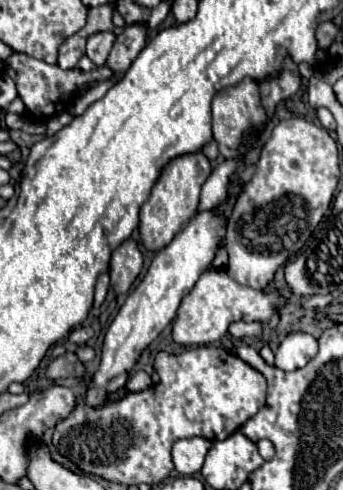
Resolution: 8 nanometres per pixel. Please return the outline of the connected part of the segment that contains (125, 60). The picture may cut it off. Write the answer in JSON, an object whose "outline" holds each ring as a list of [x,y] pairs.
{"outline":[[[142,23],[126,25],[126,29],[116,37],[116,43],[112,47],[106,65],[114,73],[124,73],[136,59],[136,55],[144,49],[144,45],[146,45],[146,25]]]}

